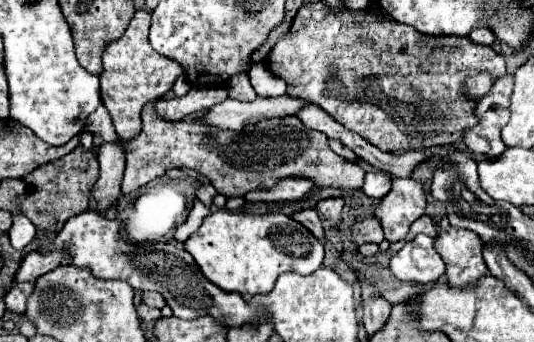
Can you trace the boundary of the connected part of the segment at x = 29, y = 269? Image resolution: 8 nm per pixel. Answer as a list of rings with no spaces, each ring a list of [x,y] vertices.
[[[50,249],[50,253],[38,253],[32,251],[24,257],[18,273],[16,273],[16,281],[36,281],[40,275],[60,267],[60,265],[70,265],[70,261],[66,261],[66,253],[58,253],[58,249]]]

